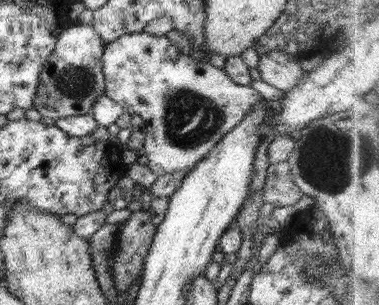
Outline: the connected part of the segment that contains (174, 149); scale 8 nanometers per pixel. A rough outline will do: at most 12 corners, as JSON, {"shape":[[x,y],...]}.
{"shape":[[165,35],[105,44],[104,95],[157,176],[191,171],[263,100]]}

